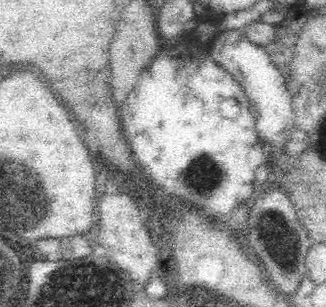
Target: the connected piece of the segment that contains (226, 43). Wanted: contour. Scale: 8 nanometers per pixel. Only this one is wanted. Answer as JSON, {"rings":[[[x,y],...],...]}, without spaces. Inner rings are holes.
{"rings":[[[226,28],[220,31],[208,47],[214,60],[221,64],[242,86],[244,94],[250,100],[250,111],[255,116],[257,132],[263,142],[271,142],[277,147],[274,158],[270,159],[273,167],[282,168],[287,158],[284,156],[283,144],[290,129],[294,129],[290,95],[286,88],[286,78],[263,46],[250,42],[244,28]]]}

